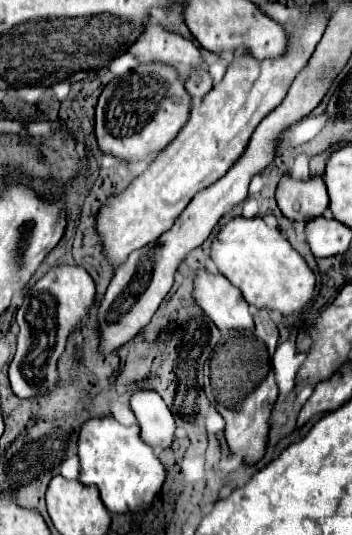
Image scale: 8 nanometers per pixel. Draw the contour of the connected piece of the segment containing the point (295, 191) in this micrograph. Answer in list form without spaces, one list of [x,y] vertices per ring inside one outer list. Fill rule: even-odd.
[[[284,176],[276,190],[278,208],[292,222],[308,222],[312,218],[324,216],[324,210],[330,204],[326,186],[320,178],[310,182],[296,182]]]

